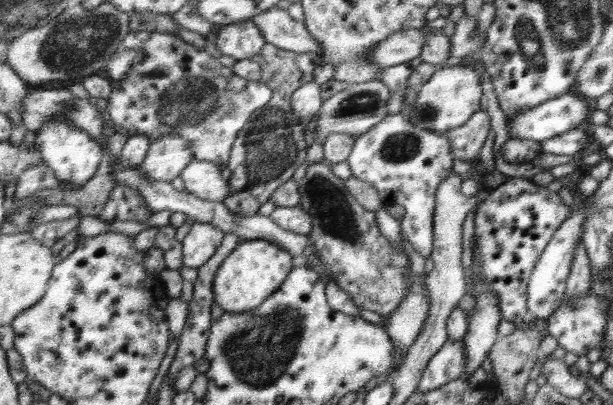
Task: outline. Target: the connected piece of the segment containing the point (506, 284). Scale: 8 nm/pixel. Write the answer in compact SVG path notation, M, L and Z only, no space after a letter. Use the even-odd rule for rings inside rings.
M510 176L498 187L486 188L482 201L475 210L473 261L478 260L485 281L501 301L502 316L516 325L528 318L529 279L541 254L570 213L568 206L560 199L548 199L546 190L548 189L530 183L528 178Z

